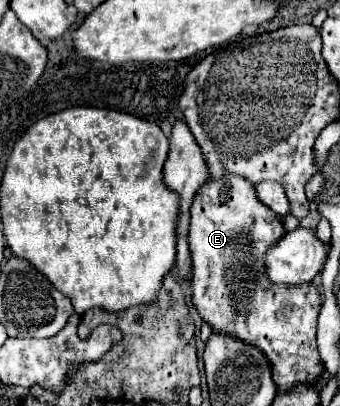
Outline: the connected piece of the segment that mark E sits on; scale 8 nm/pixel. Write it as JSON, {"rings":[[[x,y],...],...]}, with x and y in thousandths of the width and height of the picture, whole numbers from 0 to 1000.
{"rings":[[[706,433],[612,443],[576,478],[559,532],[553,601],[565,626],[565,739],[594,788],[635,818],[676,818],[676,828],[765,852],[800,897],[800,931],[818,946],[818,961],[847,961],[865,946],[924,946],[953,911],[929,852],[941,719],[924,700],[800,700],[788,680],[776,680],[776,611],[788,611],[812,581],[835,576],[824,537],[753,488],[747,453]]]}

